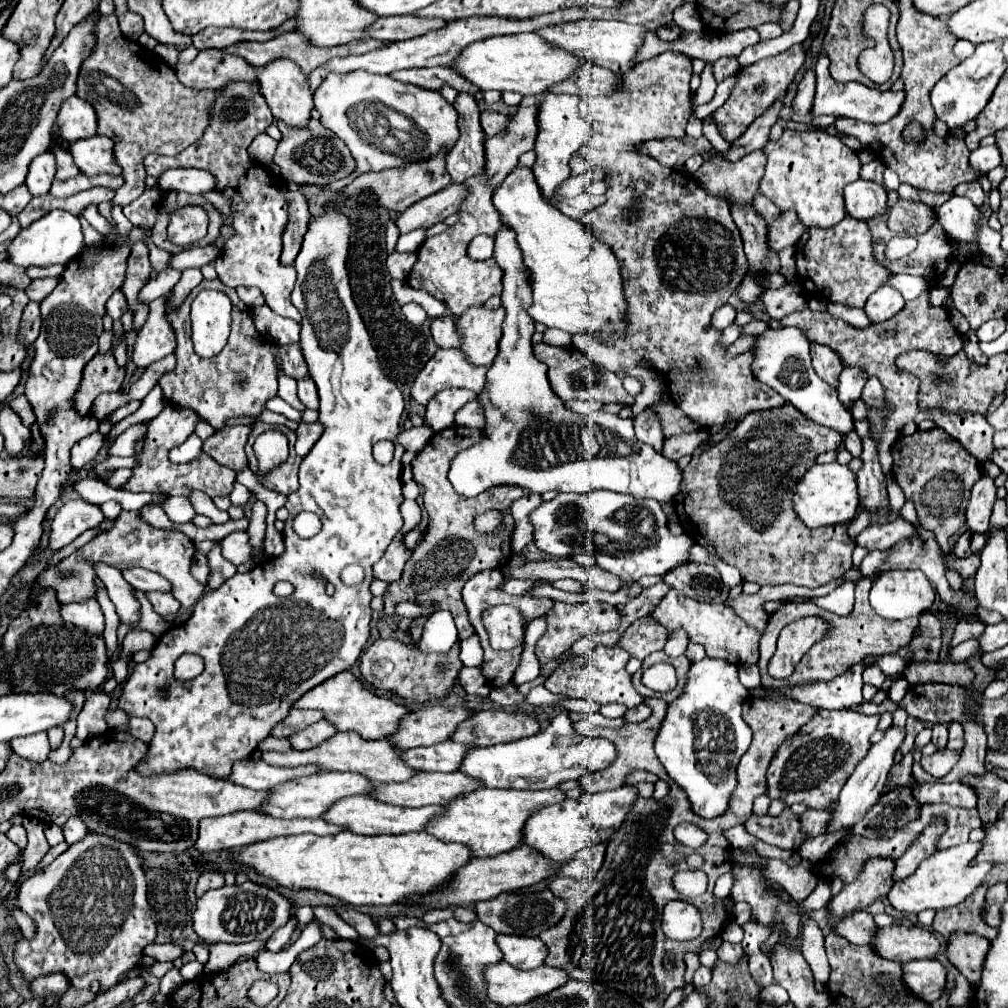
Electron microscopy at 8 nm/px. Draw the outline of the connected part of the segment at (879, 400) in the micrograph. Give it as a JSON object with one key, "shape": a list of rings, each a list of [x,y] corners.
{"shape":[[[869,377],[867,379],[867,385],[865,385],[861,397],[865,399],[867,407],[877,405],[877,409],[883,411],[883,387],[881,387],[881,381],[877,377]]]}

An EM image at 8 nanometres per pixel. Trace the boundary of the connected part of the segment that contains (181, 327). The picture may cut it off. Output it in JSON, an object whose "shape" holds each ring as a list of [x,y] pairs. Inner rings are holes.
{"shape":[[[203,279],[179,307],[171,305],[173,293],[167,293],[165,297],[167,297],[165,317],[177,337],[177,349],[175,349],[177,367],[159,379],[159,387],[163,389],[163,395],[169,403],[185,407],[185,409],[193,409],[203,421],[207,421],[217,431],[225,429],[229,419],[259,417],[265,411],[265,403],[277,395],[279,369],[285,375],[291,375],[295,379],[309,377],[309,369],[303,359],[299,341],[291,343],[291,345],[277,345],[277,343],[269,343],[267,339],[263,339],[261,333],[253,325],[249,307],[237,297],[235,289],[229,289],[227,285],[223,285],[221,279],[213,279],[213,281]],[[209,287],[221,289],[233,301],[233,325],[231,325],[231,335],[229,335],[225,349],[211,359],[201,359],[193,351],[193,343],[191,343],[189,305],[199,291],[209,289]]]}

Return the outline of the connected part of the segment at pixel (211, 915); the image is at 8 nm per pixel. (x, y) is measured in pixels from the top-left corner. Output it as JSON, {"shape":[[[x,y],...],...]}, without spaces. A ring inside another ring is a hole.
{"shape":[[[245,881],[241,885],[225,885],[219,889],[207,891],[201,899],[197,899],[197,909],[193,913],[193,929],[203,939],[192,948],[196,960],[205,965],[209,959],[208,946],[211,943],[247,943],[247,941],[265,941],[273,935],[275,929],[283,927],[291,917],[293,903],[277,893],[275,889],[267,885],[259,885],[253,881]],[[227,911],[231,911],[233,917],[237,917],[237,931],[229,933],[225,929]]]}

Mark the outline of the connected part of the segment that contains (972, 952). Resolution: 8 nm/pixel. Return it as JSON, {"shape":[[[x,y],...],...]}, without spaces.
{"shape":[[[961,933],[959,937],[951,937],[947,945],[949,961],[961,971],[961,975],[967,977],[971,985],[977,985],[977,981],[981,979],[983,963],[989,949],[991,949],[991,941],[967,933]]]}

